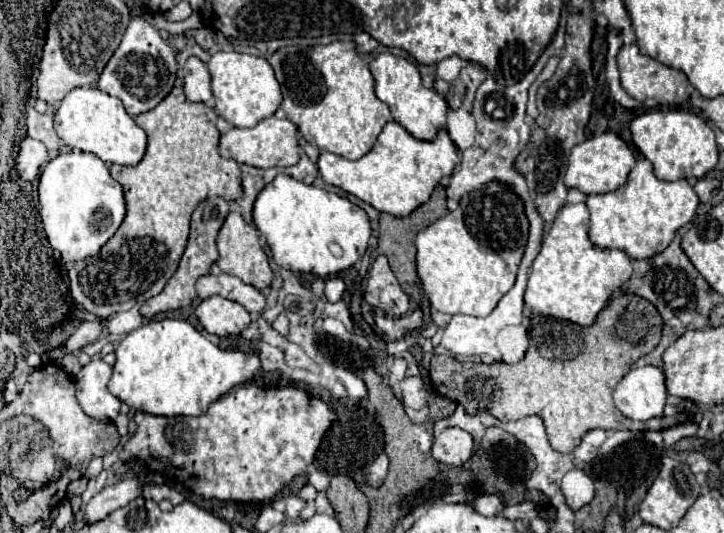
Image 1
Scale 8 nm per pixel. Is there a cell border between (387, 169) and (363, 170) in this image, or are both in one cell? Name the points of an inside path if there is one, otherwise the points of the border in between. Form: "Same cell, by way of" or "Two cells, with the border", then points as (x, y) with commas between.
Same cell, by way of (375, 172)

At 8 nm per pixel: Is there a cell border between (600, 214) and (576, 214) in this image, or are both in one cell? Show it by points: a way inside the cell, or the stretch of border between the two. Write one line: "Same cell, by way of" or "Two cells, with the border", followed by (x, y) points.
Two cells, with the border (586, 203), (590, 213), (588, 236), (591, 243), (597, 245), (597, 247), (620, 249), (632, 260)

